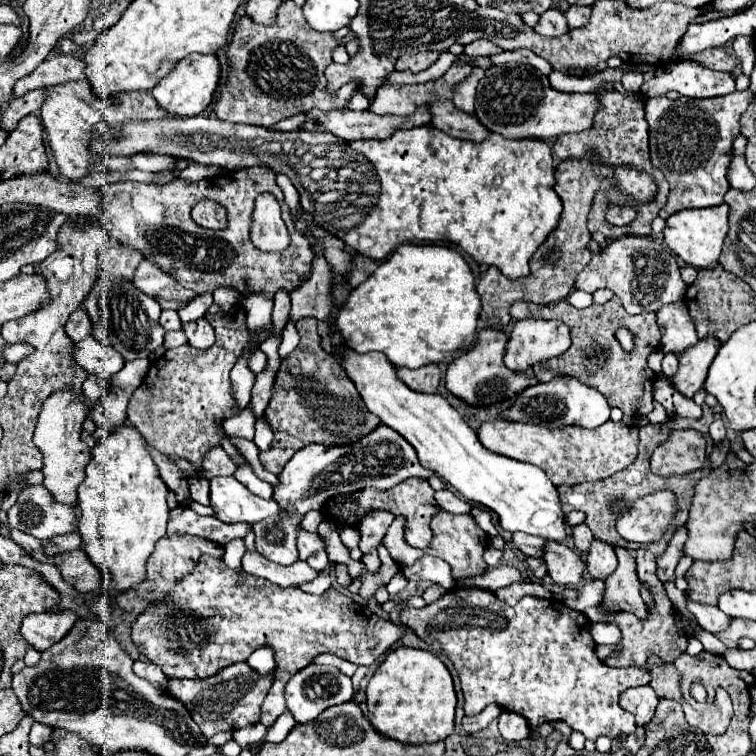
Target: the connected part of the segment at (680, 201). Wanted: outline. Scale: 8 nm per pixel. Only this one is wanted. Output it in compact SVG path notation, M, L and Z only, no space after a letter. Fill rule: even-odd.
M745 89L711 99L647 99L645 111L649 121L651 161L671 183L669 201L659 211L659 217L667 219L681 209L715 207L723 203L723 195L729 191L727 167L733 157L733 139L739 135L739 117L753 97L755 95Z

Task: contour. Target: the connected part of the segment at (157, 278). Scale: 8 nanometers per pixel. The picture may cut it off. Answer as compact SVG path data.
M143 259L141 265L137 267L137 273L133 277L137 289L141 289L145 295L153 297L159 301L163 309L171 309L173 301L191 301L197 297L197 293L189 293L183 285L177 285L169 273L159 269L159 265L153 265L153 261Z

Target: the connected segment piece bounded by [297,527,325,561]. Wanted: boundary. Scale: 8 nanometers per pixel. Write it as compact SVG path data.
M299 527L299 537L297 537L297 551L299 551L299 561L307 561L307 557L319 549L325 549L321 537L317 533L307 533Z

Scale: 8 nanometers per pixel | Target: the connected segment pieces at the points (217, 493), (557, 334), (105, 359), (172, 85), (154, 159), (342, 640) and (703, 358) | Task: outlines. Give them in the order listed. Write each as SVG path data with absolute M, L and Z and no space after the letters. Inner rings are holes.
M211 477L209 487L211 507L215 511L215 517L223 523L245 521L252 525L269 517L278 520L291 516L290 513L281 511L273 499L267 501L249 493L249 489L235 477Z
M521 319L509 335L503 359L511 371L523 373L539 361L559 357L569 349L569 345L571 335L563 321Z
M93 335L75 343L73 359L89 375L95 375L99 379L99 385L107 391L113 387L113 375L123 367L121 355L115 349L105 347L103 343L93 339Z
M189 55L185 59L181 59L169 73L165 79L161 79L157 83L157 87L151 91L151 95L155 97L157 105L161 109L165 109L169 115L177 115L177 117L195 117L199 115L213 99L213 93L217 89L217 81L219 81L219 59L215 55Z
M133 155L131 159L131 165L139 171L163 171L163 169L169 169L173 167L175 159L173 157L167 157L167 155Z
M209 555L201 557L193 573L189 573L189 577L183 577L177 587L173 587L173 593L169 593L169 601L153 605L153 609L141 613L131 625L133 645L137 645L139 653L145 655L151 663L159 665L169 679L205 679L219 673L231 663L247 661L247 657L261 645L269 645L271 649L275 649L275 683L269 689L261 711L261 723L265 727L273 725L273 721L287 711L283 697L285 683L299 669L307 667L317 653L333 653L355 665L373 665L377 657L383 655L401 635L403 631L397 625L381 619L379 615L373 615L365 605L357 605L353 599L335 589L329 589L323 595L309 595L297 587L279 587L261 577L233 573L233 569L223 563L223 559Z
M715 337L703 339L691 349L687 349L683 355L679 355L679 369L673 377L667 377L667 381L685 397L693 397L707 379L707 369L711 361L715 359L721 343L715 341Z

